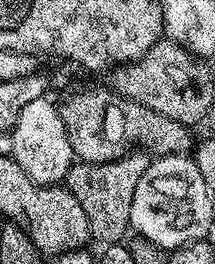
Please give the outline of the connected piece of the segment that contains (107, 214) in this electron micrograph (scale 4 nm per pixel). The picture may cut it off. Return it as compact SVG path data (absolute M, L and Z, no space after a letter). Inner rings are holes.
M138 149L108 163L72 162L65 186L73 193L73 197L77 197L81 209L85 209L85 217L89 217L92 240L100 239L100 244L115 245L128 234L133 193L137 189L137 181L141 181L145 169L151 162L152 156Z

